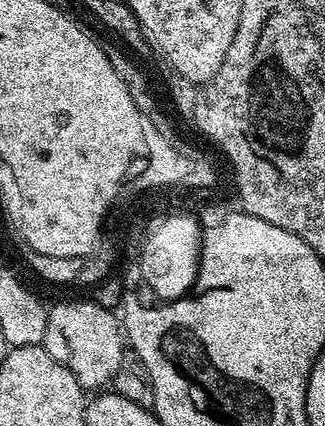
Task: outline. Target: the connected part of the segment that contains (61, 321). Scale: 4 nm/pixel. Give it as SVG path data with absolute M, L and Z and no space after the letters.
M91 299L57 303L54 307L50 306L48 312L47 333L43 344L45 351L75 375L82 388L93 391L104 388L101 387L104 384L110 384L125 361L125 343L118 316L110 308L100 306Z

